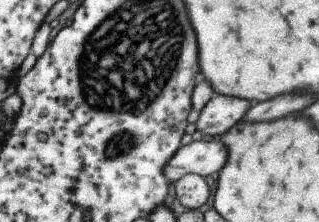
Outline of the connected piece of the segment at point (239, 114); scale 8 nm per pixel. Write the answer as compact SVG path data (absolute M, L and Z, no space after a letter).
M213 96L209 102L199 111L199 119L195 122L195 129L203 135L219 138L237 120L243 118L243 114L249 110L249 102L241 98L229 98L229 96Z

